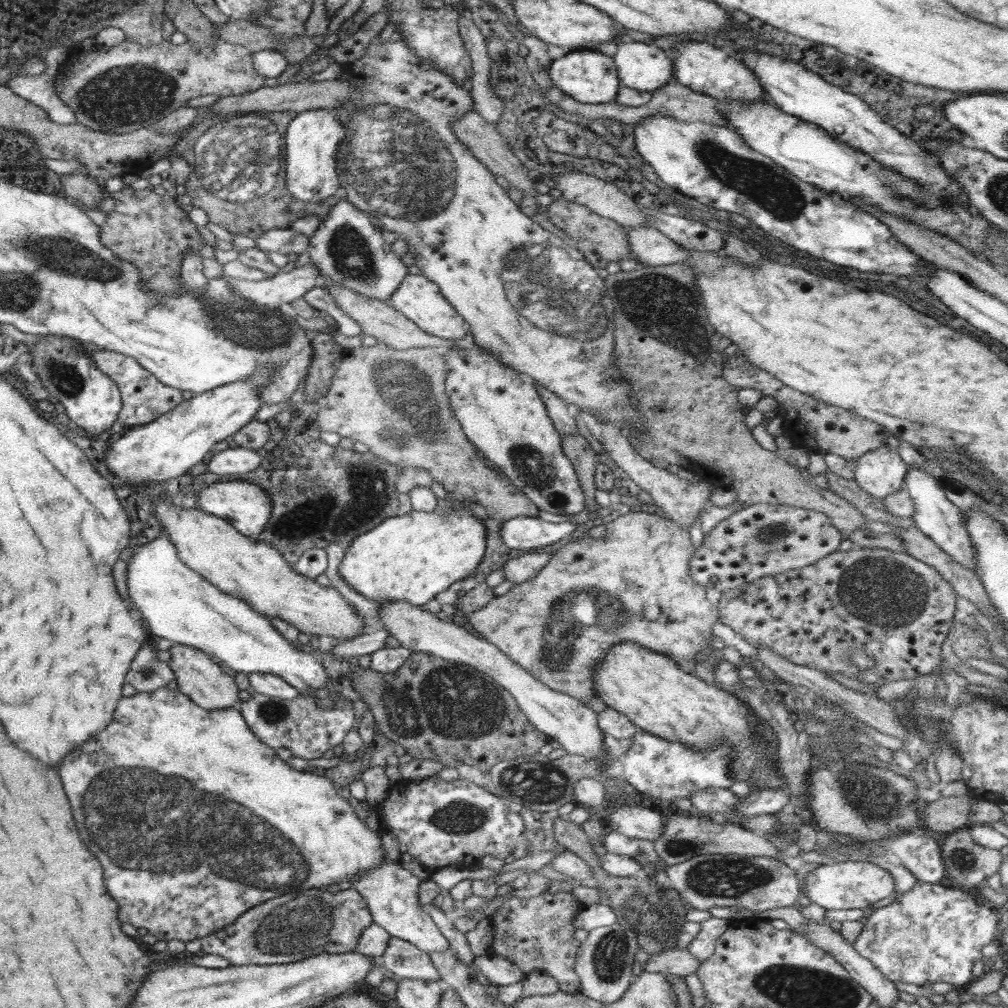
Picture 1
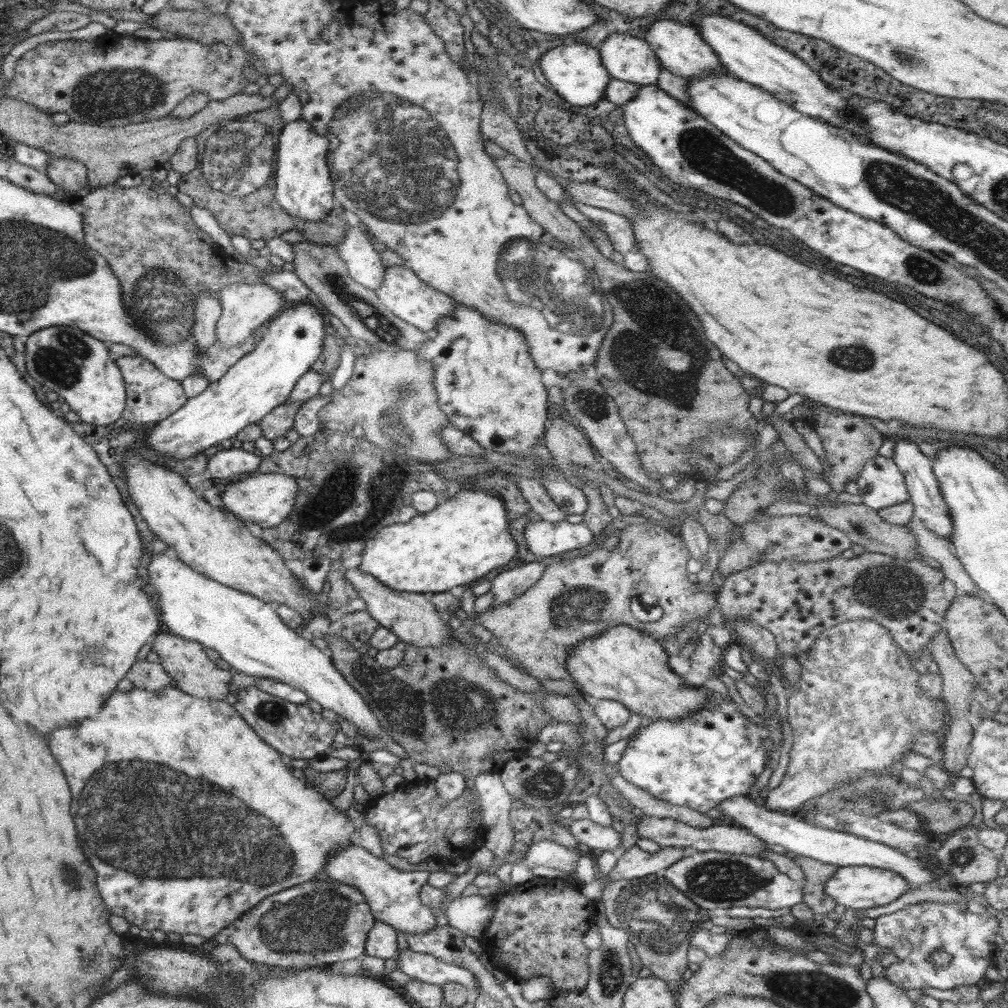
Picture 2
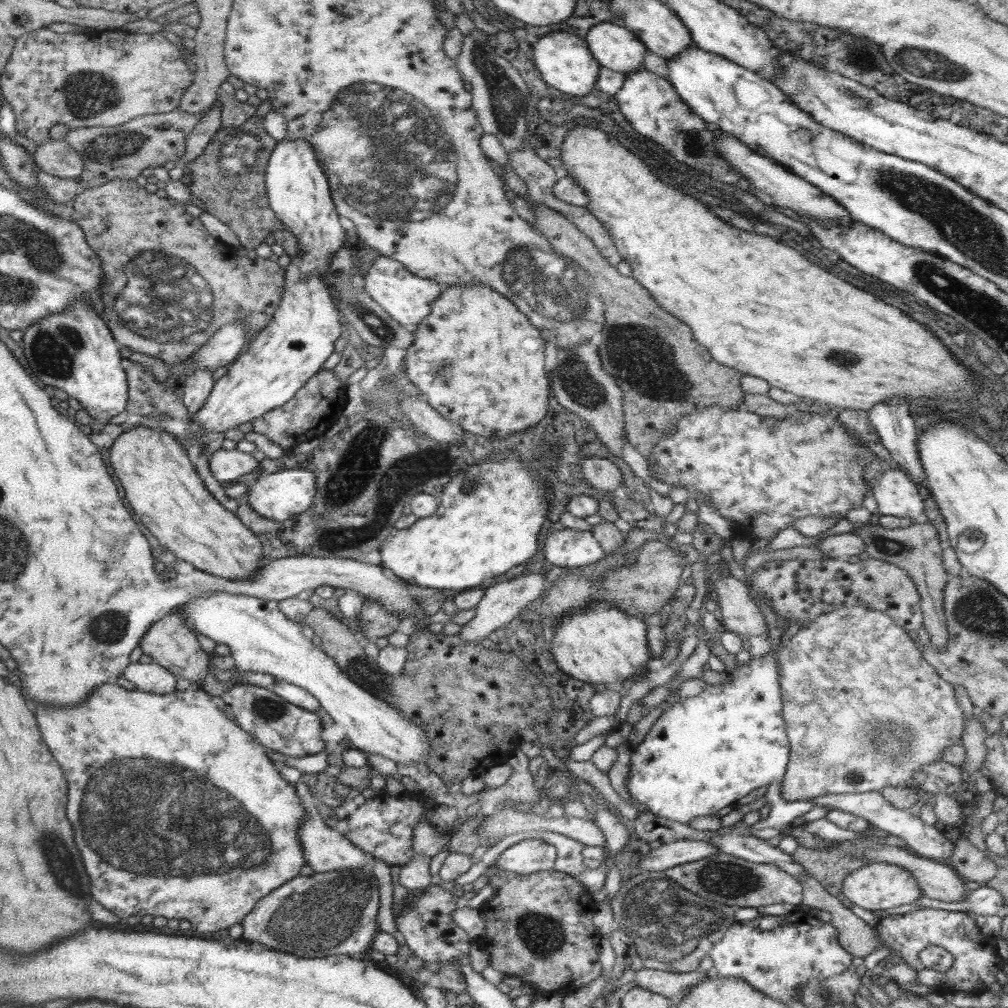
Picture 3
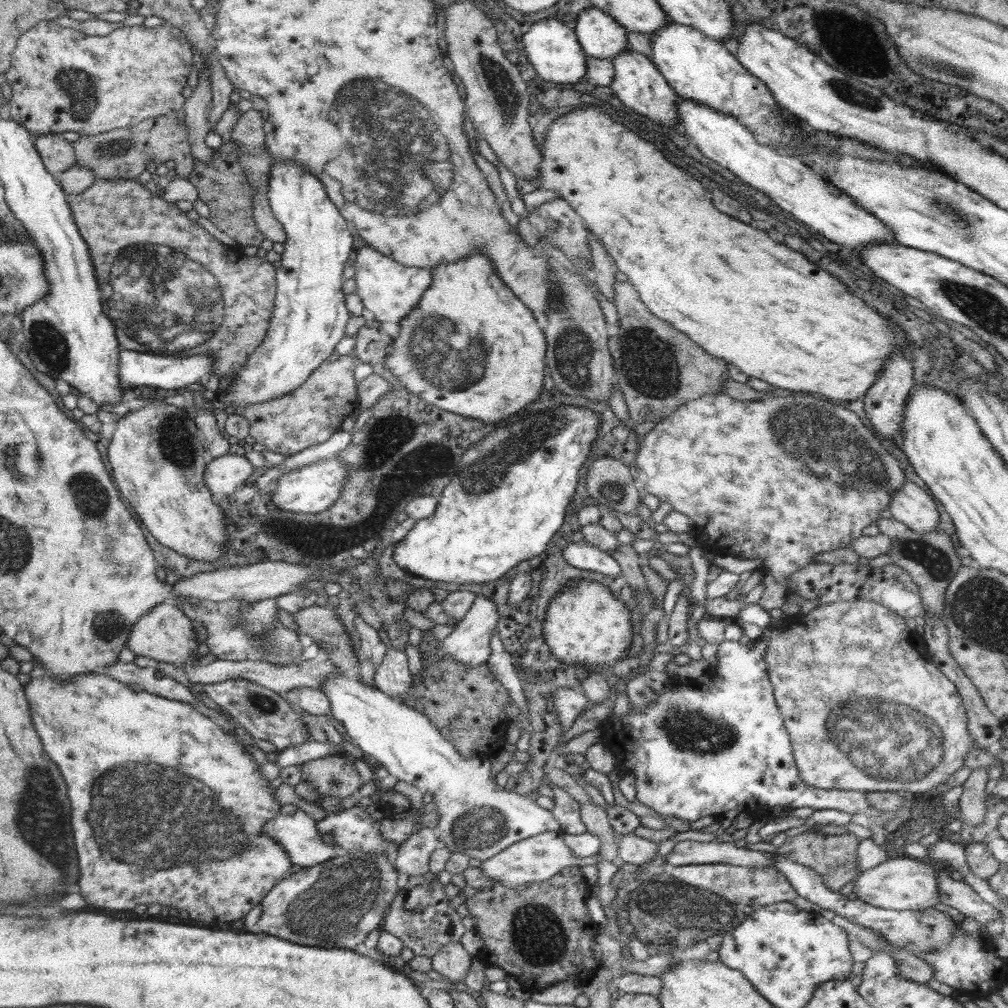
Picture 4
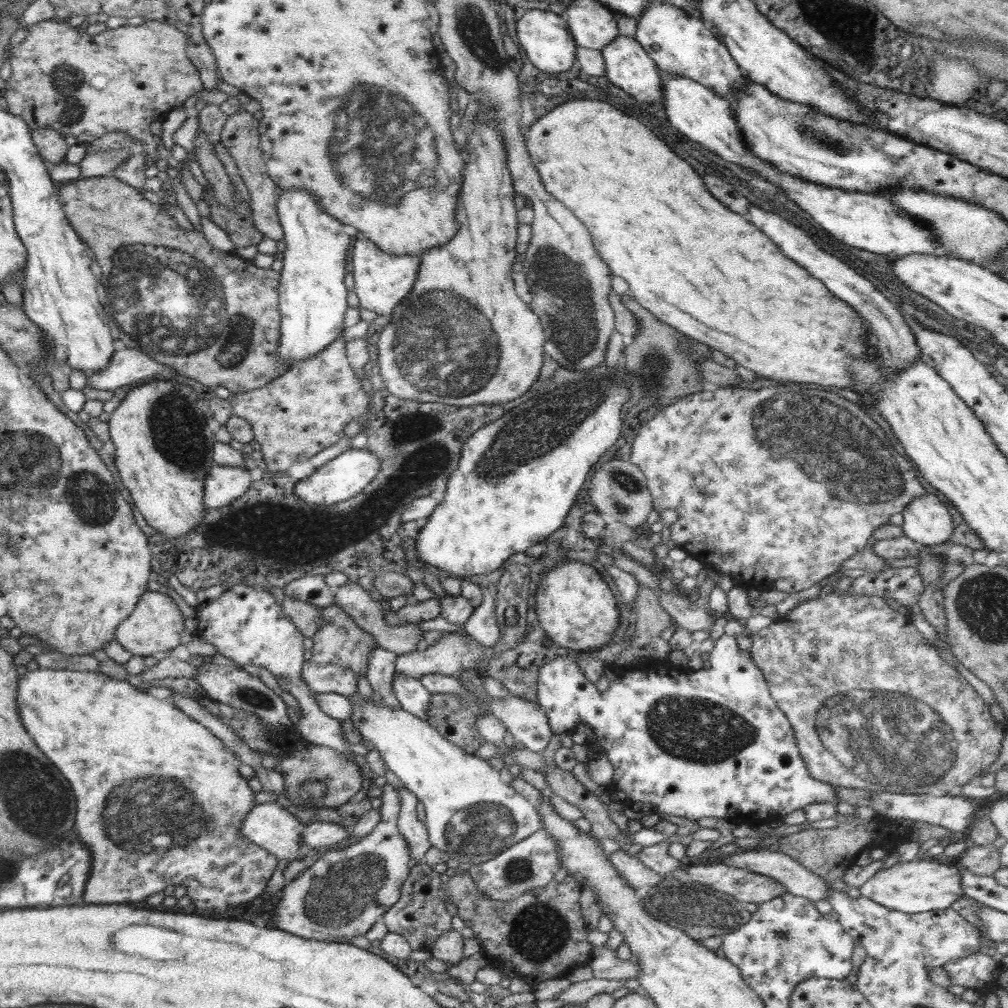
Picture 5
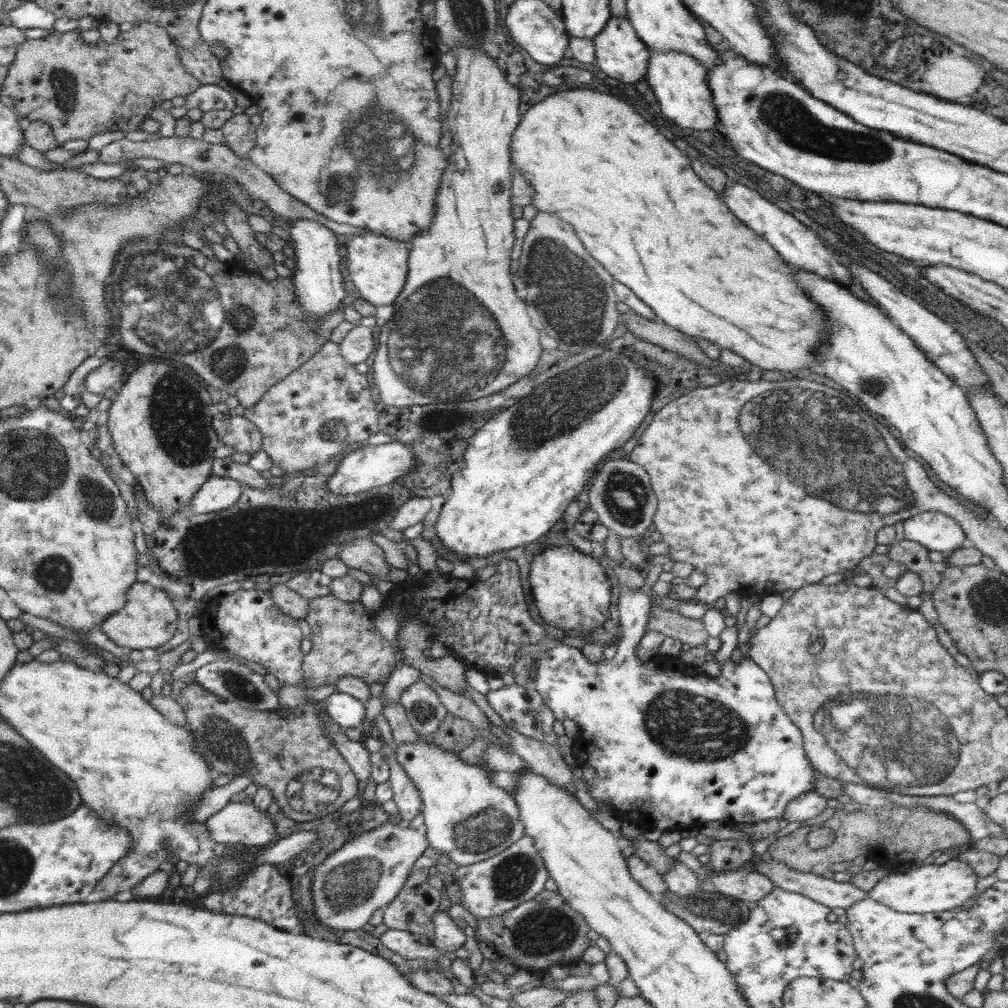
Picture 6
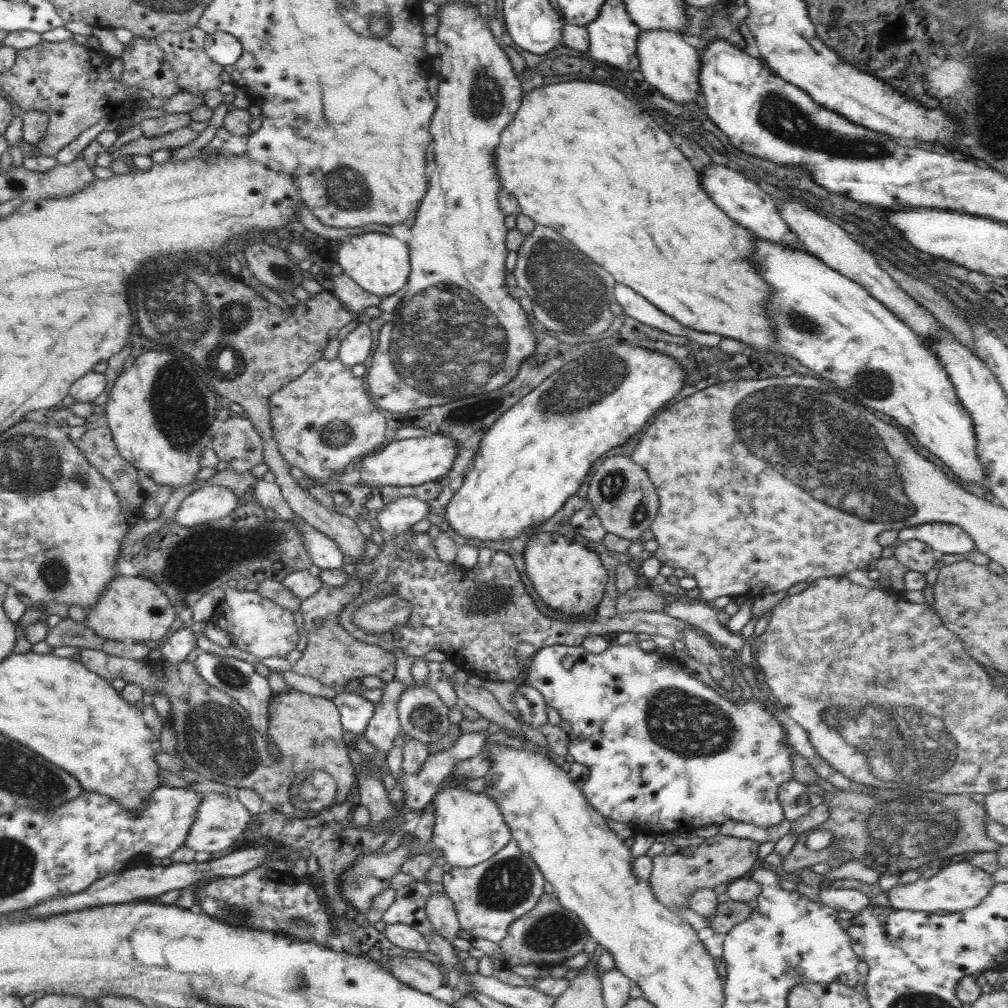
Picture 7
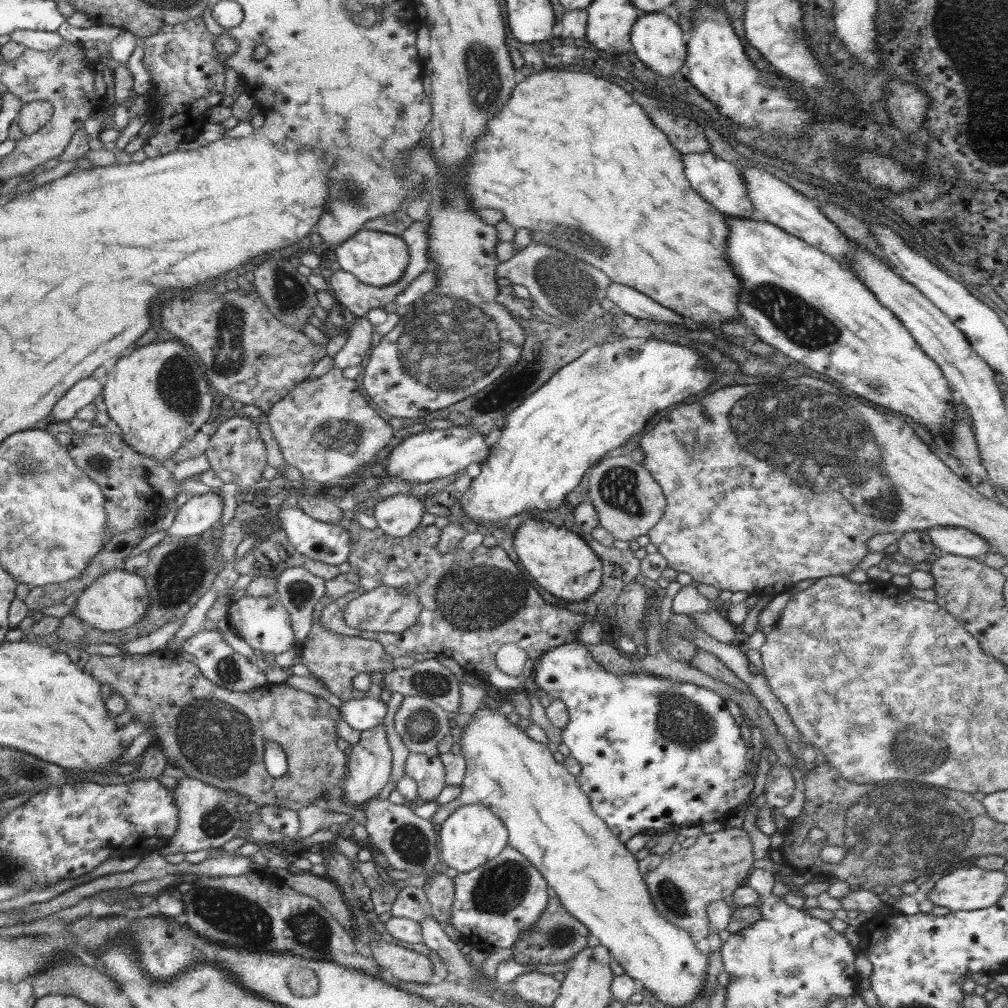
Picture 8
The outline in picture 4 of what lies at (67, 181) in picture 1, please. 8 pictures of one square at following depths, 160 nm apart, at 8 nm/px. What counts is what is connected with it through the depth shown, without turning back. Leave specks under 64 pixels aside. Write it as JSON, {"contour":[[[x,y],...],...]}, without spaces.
{"contour":[[[60,133],[43,134],[34,139],[33,143],[49,173],[64,172],[76,165],[72,143],[66,141]]]}

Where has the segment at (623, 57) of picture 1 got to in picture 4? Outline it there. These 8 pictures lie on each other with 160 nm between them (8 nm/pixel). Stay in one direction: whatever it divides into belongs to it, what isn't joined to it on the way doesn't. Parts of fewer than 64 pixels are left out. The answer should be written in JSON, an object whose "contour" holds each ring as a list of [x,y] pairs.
{"contour":[[[595,7],[576,17],[575,33],[588,57],[612,61],[627,48],[627,30]]]}

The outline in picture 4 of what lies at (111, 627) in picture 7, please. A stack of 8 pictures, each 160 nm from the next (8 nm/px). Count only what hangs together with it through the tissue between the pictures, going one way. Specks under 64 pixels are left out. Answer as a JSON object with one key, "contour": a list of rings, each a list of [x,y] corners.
{"contour":[[[163,602],[134,623],[125,646],[136,656],[146,656],[151,659],[151,662],[166,662],[166,664],[180,666],[196,662],[193,660],[195,660],[198,644],[192,620],[182,612],[181,608]]]}

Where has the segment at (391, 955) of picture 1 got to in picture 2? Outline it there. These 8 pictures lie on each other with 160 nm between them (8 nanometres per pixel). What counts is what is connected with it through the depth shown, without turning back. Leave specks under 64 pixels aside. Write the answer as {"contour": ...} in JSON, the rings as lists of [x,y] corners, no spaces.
{"contour":[[[411,949],[404,950],[394,960],[397,961],[397,968],[412,979],[438,986],[442,986],[447,982],[458,982],[474,994],[477,994],[479,989],[477,978],[468,969],[446,964],[438,958],[428,956],[428,954],[418,954],[418,952]]]}

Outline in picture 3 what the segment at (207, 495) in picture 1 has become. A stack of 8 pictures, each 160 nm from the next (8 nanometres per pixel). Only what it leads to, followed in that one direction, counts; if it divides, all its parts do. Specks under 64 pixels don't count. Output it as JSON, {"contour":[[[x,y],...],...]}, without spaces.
{"contour":[[[288,468],[279,472],[259,477],[248,490],[247,503],[254,512],[270,520],[286,520],[294,514],[300,514],[310,508],[316,490],[316,475],[305,468]]]}

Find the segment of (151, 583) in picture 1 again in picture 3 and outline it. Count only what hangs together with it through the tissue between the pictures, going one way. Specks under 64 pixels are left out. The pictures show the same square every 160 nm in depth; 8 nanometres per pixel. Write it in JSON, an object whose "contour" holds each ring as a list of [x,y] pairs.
{"contour":[[[217,592],[190,599],[183,604],[184,619],[195,632],[212,638],[216,644],[225,644],[230,649],[230,656],[234,658],[235,668],[240,672],[263,672],[271,674],[278,681],[286,681],[298,685],[310,692],[320,706],[341,726],[346,729],[346,740],[349,747],[357,748],[365,753],[382,754],[396,763],[424,763],[431,753],[429,738],[425,730],[410,722],[399,708],[384,703],[378,697],[366,692],[358,686],[319,646],[315,646],[302,633],[302,625],[288,620],[279,609],[279,603],[271,600],[259,599],[255,596],[235,595],[234,593]]]}

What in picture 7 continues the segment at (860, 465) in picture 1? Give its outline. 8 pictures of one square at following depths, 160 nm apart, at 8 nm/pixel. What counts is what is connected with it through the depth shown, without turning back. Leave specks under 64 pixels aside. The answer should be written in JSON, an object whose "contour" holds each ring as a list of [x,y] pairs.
{"contour":[[[933,522],[917,524],[898,531],[900,542],[916,539],[933,548],[937,555],[968,554],[975,549],[974,541],[955,524]]]}

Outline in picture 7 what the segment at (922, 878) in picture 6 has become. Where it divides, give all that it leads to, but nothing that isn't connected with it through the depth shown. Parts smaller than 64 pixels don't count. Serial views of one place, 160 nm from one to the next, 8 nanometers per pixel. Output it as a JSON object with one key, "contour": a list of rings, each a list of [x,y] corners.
{"contour":[[[958,861],[942,868],[931,878],[920,877],[915,882],[909,884],[899,884],[894,886],[892,890],[887,892],[886,896],[890,901],[890,905],[893,909],[897,910],[910,910],[913,912],[928,912],[934,913],[938,910],[944,910],[948,912],[962,912],[968,910],[968,908],[976,908],[978,904],[984,901],[984,898],[990,894],[990,890],[994,888],[996,882],[991,877],[992,873],[984,872],[981,868],[970,864],[968,861]]]}

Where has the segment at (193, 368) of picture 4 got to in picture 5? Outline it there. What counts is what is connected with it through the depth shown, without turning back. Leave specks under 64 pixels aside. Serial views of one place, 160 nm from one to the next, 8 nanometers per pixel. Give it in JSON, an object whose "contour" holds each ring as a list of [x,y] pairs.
{"contour":[[[125,347],[113,352],[107,368],[90,375],[88,385],[98,390],[123,392],[149,380],[173,379],[172,374],[176,373],[175,368],[146,356],[145,352]]]}

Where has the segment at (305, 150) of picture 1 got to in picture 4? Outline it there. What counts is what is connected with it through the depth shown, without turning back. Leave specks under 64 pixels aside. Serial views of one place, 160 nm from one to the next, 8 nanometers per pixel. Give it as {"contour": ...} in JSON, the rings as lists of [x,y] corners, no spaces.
{"contour":[[[280,161],[273,163],[267,187],[273,216],[280,221],[287,239],[284,253],[281,254],[281,266],[276,273],[275,305],[265,339],[219,392],[224,408],[230,414],[236,406],[274,400],[304,384],[310,374],[334,352],[336,344],[344,338],[348,319],[353,316],[346,309],[345,294],[342,293],[342,271],[349,264],[348,256],[354,246],[352,234],[348,231],[347,221],[340,215],[338,207],[328,198],[322,181],[310,171],[301,169],[294,161]]]}

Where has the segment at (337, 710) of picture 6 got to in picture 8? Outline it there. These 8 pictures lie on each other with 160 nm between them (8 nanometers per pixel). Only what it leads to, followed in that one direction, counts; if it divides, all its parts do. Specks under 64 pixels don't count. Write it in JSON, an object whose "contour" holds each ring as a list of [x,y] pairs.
{"contour":[[[369,696],[360,700],[344,701],[339,711],[341,718],[350,725],[350,728],[365,731],[383,722],[387,711],[386,703],[386,696],[379,699]]]}

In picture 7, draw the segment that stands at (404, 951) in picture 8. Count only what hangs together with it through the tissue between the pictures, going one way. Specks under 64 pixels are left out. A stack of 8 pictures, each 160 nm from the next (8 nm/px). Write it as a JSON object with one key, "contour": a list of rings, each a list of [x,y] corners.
{"contour":[[[392,957],[389,966],[400,982],[428,995],[446,984],[436,964],[420,957]]]}

